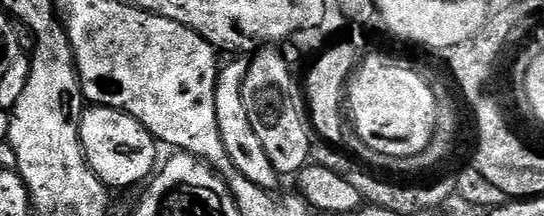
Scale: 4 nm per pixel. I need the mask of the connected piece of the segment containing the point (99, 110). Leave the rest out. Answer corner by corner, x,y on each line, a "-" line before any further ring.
93,106
82,115
81,148
85,151
89,169
110,190
133,188
141,183
144,185
154,175
159,164
158,141
153,139
153,135
138,120
114,108

